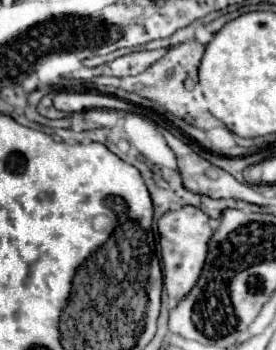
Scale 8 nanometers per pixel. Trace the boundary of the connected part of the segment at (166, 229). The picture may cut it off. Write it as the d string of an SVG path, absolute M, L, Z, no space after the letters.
M181 207L179 211L165 213L157 223L163 259L163 283L171 299L181 301L197 285L197 279L201 277L209 253L209 239L213 237L213 227L209 221L209 215L197 207Z

